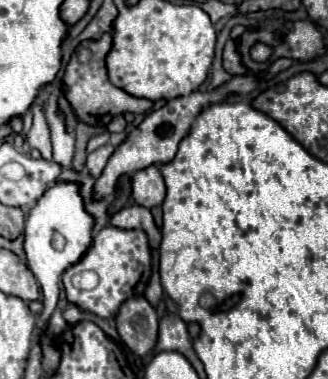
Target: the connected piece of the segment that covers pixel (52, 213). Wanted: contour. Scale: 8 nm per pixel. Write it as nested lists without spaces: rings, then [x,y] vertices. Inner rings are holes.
[[[71,182],[53,184],[29,210],[25,220],[25,256],[27,256],[29,270],[35,274],[43,290],[43,312],[37,318],[39,330],[45,328],[45,324],[49,322],[49,316],[57,308],[61,274],[69,266],[79,262],[83,252],[91,246],[91,230],[93,230],[93,218],[83,208],[79,186]],[[55,240],[63,240],[63,246],[55,248]]]

